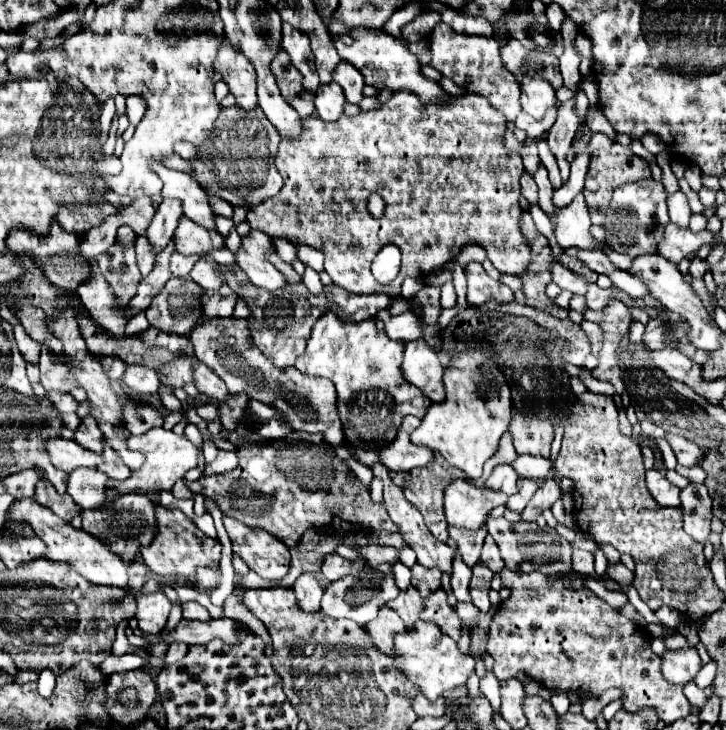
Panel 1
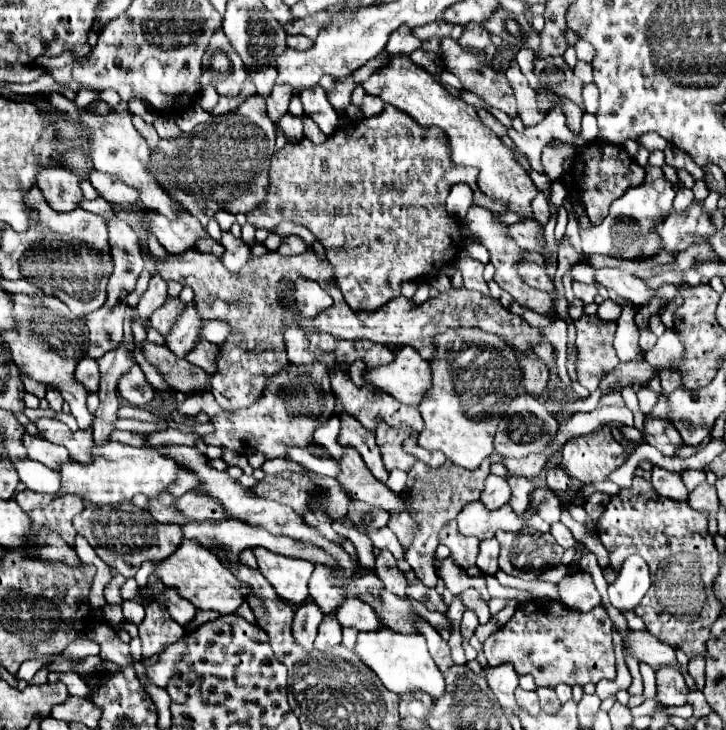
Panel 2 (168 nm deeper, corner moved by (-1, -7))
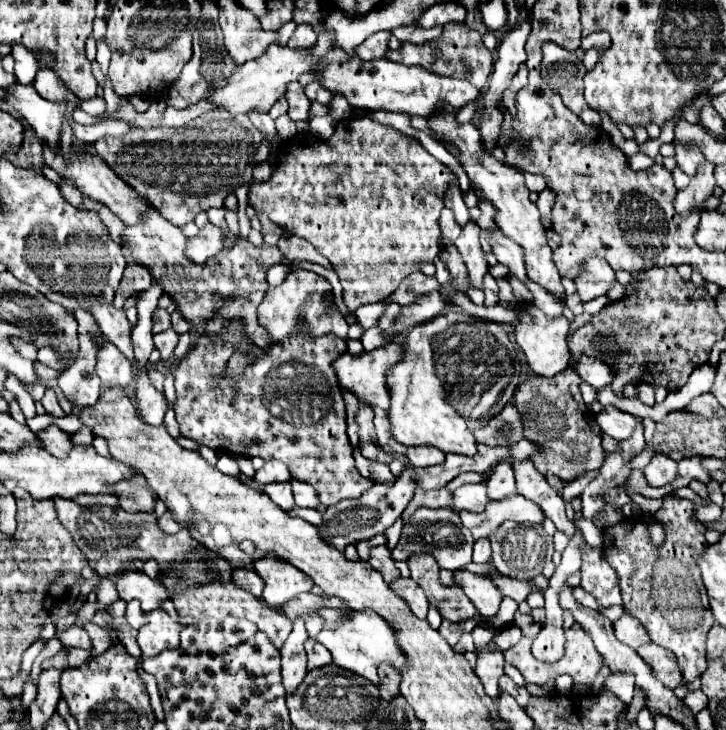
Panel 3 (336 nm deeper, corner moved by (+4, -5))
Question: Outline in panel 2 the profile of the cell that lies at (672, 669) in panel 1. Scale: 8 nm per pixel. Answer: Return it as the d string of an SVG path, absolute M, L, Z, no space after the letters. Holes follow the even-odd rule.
M631 632L629 634L629 652L637 660L647 662L655 670L659 670L663 666L673 666L673 668L681 670L677 658L675 658L675 650L669 644L651 636L649 632Z

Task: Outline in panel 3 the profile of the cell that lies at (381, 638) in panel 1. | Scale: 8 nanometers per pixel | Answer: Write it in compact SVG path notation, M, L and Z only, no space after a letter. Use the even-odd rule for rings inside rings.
M310 592L300 594L288 602L284 602L282 606L278 606L276 610L282 610L282 614L294 622L298 616L304 620L308 636L314 638L320 632L320 608L340 608L340 610L348 610L348 606L344 606L344 602L340 602L338 598L318 598Z

